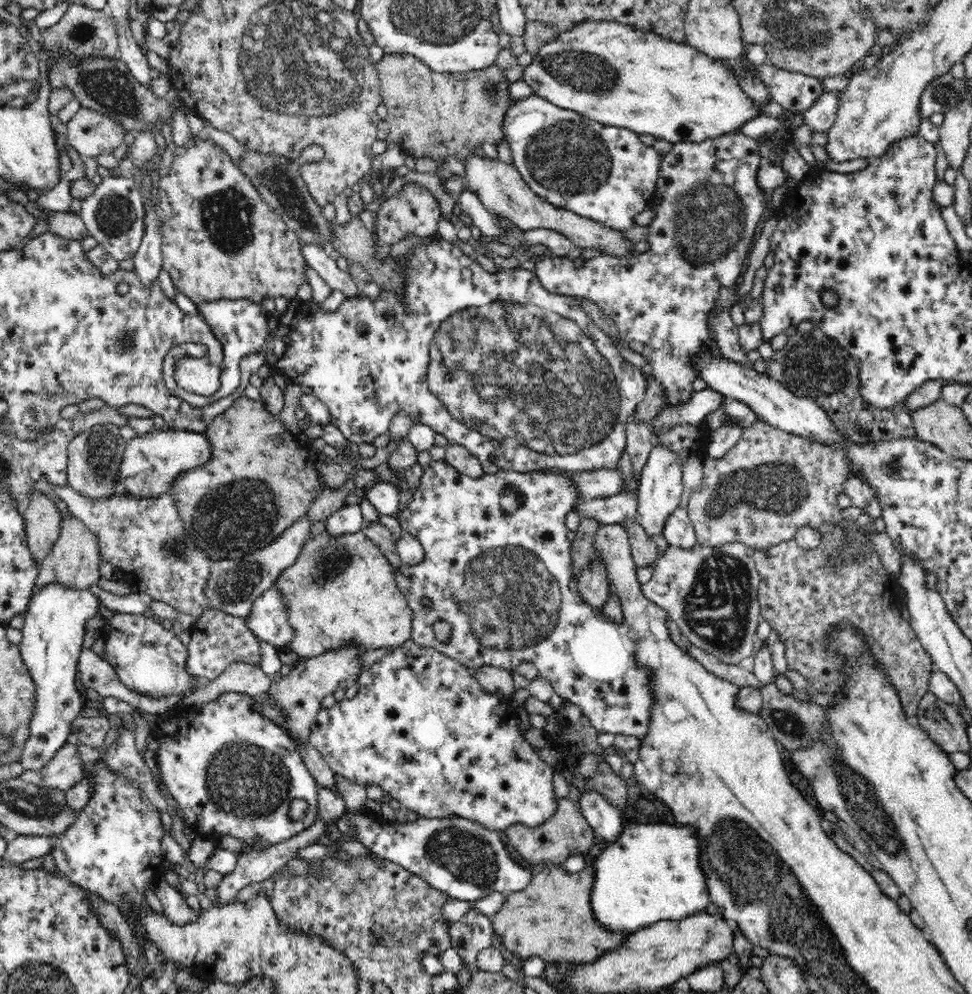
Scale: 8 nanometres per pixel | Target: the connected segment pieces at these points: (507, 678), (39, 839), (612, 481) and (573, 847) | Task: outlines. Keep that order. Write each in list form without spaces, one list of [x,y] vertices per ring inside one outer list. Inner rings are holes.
[[[492,665],[482,666],[475,670],[474,677],[486,692],[496,695],[506,704],[514,696],[516,688],[511,670]]]
[[[18,835],[12,841],[6,842],[3,858],[5,862],[21,865],[26,860],[32,860],[32,858],[50,853],[56,838],[56,836]]]
[[[606,468],[599,471],[579,471],[576,473],[568,474],[568,472],[562,472],[564,475],[570,475],[572,483],[575,485],[575,490],[579,491],[579,494],[587,499],[600,499],[615,496],[621,493],[625,488],[624,478],[620,471],[609,471]]]
[[[568,796],[557,800],[554,814],[541,825],[532,828],[516,823],[509,826],[505,833],[509,843],[514,846],[516,852],[519,852],[526,862],[540,865],[546,862],[554,866],[560,866],[566,858],[574,854],[585,855],[596,838],[595,830]]]

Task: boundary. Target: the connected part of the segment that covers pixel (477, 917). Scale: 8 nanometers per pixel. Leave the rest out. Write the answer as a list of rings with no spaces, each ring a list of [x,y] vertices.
[[[475,909],[462,916],[458,922],[449,927],[449,934],[453,949],[458,951],[461,962],[470,973],[478,971],[476,958],[486,948],[493,946],[493,928],[491,917],[479,914]]]

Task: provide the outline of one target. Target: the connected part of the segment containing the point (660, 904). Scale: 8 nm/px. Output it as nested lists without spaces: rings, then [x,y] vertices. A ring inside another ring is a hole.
[[[634,821],[626,824],[619,839],[609,843],[592,861],[594,919],[615,932],[634,933],[660,920],[678,921],[705,912],[710,904],[704,872],[699,866],[701,851],[688,827]]]

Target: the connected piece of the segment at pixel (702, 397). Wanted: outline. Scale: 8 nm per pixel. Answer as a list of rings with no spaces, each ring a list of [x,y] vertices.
[[[706,388],[694,392],[694,395],[684,406],[662,410],[650,424],[654,428],[655,438],[658,429],[670,428],[672,424],[698,424],[702,422],[707,414],[714,412],[724,402],[725,397],[715,390]]]

